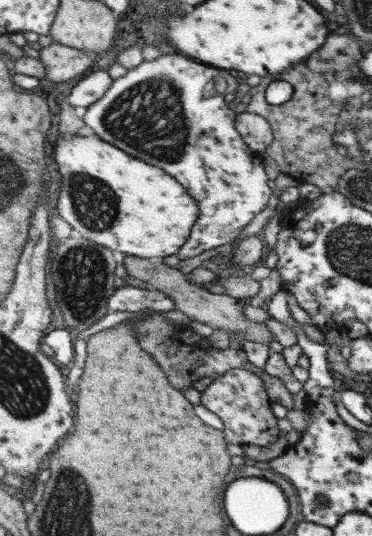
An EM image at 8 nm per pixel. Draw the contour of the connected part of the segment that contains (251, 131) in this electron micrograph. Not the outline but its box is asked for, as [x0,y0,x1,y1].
[237,110,275,154]

